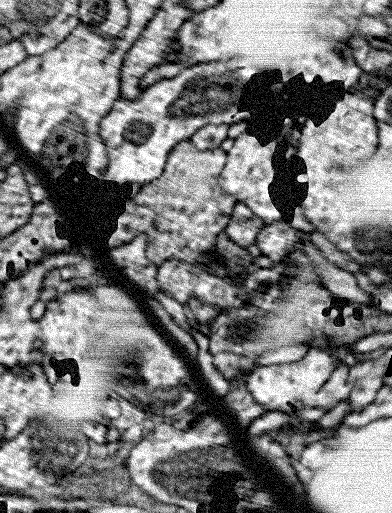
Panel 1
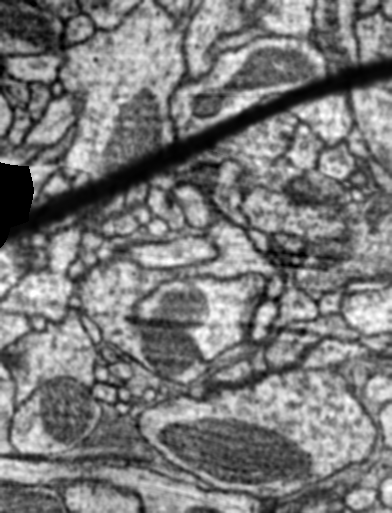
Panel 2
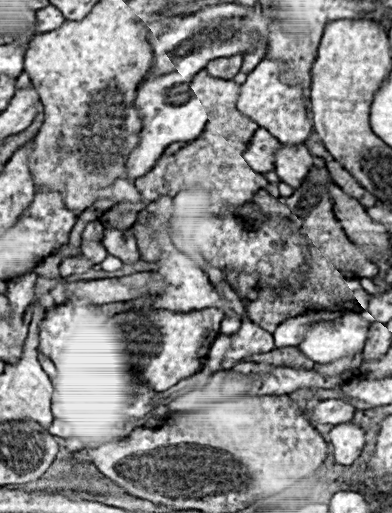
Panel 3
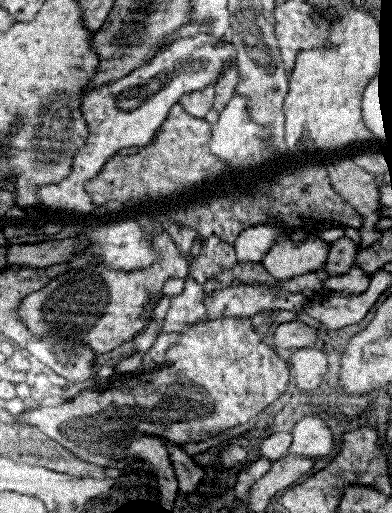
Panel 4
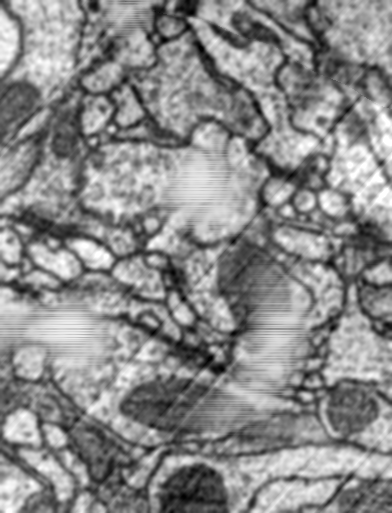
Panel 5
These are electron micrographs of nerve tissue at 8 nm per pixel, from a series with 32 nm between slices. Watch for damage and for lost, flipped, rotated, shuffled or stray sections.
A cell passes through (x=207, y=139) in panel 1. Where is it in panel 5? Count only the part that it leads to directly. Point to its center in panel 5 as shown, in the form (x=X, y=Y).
(x=167, y=26)

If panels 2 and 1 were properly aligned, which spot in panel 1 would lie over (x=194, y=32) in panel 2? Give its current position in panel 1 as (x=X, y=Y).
(x=130, y=60)

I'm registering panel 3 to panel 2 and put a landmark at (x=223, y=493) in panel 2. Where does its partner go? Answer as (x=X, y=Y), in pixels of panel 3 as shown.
(x=176, y=512)

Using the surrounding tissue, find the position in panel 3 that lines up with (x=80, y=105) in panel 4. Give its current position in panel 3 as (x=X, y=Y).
(x=132, y=101)

